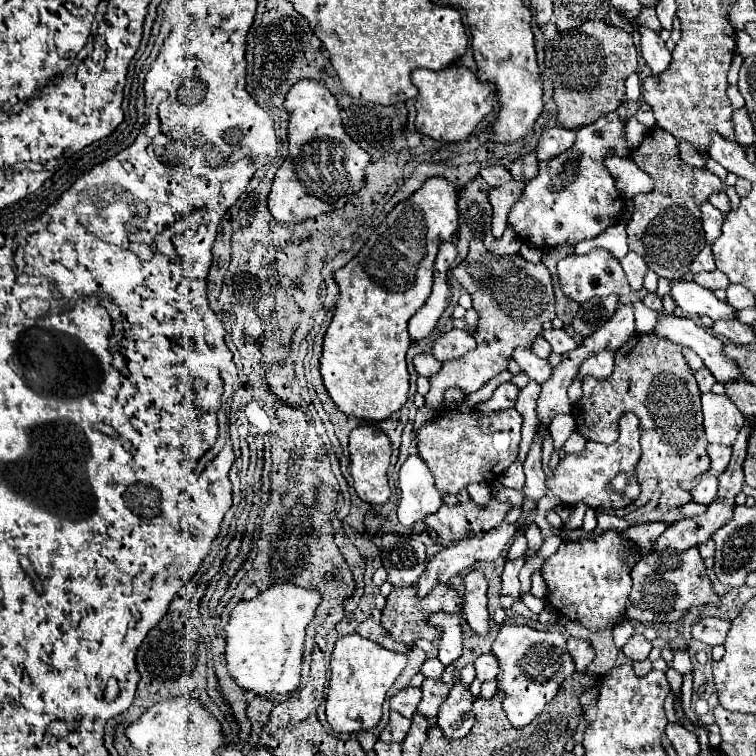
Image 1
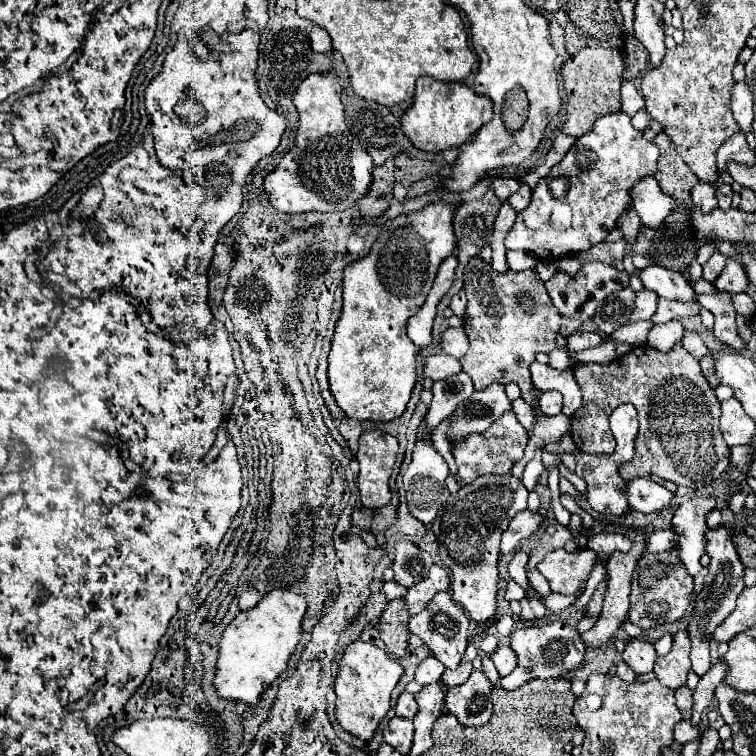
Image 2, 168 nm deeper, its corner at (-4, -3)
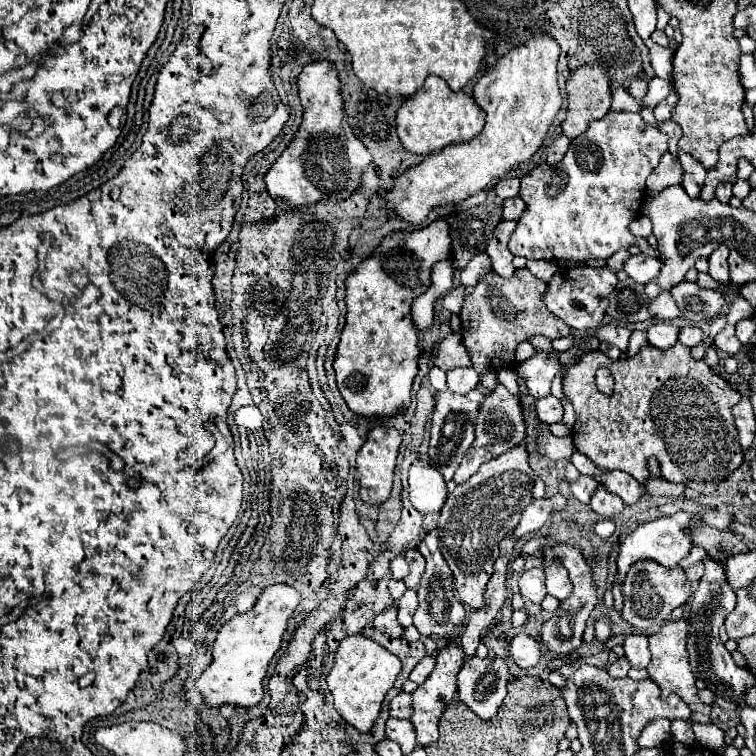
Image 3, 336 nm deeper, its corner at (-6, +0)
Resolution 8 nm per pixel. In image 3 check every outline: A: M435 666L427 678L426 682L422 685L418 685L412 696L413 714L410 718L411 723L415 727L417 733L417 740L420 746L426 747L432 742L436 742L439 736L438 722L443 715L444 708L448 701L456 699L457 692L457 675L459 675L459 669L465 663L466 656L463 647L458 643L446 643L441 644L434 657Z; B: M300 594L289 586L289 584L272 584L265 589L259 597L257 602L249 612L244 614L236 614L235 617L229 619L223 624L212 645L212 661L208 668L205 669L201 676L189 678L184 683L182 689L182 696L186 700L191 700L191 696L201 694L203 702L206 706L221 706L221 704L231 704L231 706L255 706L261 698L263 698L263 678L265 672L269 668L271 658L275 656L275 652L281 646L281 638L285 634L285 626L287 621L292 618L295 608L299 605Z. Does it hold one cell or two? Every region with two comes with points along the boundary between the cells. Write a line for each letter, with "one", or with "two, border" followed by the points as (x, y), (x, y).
A: one
B: one

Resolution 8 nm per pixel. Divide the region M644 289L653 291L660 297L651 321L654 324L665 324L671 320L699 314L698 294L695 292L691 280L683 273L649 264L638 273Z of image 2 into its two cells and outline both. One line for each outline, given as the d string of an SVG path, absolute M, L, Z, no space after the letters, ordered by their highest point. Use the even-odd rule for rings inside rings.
M649 264L638 273L638 277L641 278L644 289L653 291L660 298L682 301L685 304L698 302L698 294L691 285L691 280L683 273Z
M660 298L657 300L657 307L651 321L654 324L665 324L671 320L679 320L685 317L699 314L701 306L698 302L694 304L685 304L682 301L674 301Z

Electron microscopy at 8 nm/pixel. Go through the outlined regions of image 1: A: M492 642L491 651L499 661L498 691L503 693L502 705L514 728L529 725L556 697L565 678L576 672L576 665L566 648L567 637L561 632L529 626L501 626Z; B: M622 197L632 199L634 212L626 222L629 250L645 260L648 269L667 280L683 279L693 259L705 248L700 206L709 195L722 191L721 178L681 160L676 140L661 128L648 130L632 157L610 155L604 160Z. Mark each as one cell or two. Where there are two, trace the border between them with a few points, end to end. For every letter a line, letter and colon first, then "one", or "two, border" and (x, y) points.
A: one
B: two, border (631, 157), (653, 180), (653, 189), (649, 193), (640, 193), (631, 198)

